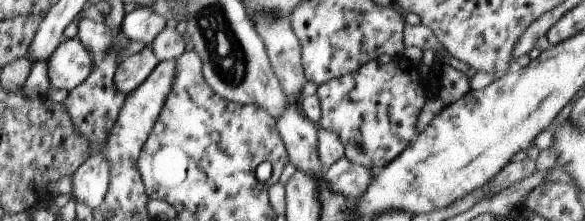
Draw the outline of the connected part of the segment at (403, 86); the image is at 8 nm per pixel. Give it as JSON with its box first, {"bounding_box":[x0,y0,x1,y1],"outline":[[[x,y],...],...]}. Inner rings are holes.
{"bounding_box":[319,56,427,170],"outline":[[[400,56],[389,64],[373,59],[359,70],[319,85],[319,129],[333,132],[344,146],[344,156],[365,168],[382,170],[393,162],[417,134],[417,120],[427,98],[419,65]]]}

